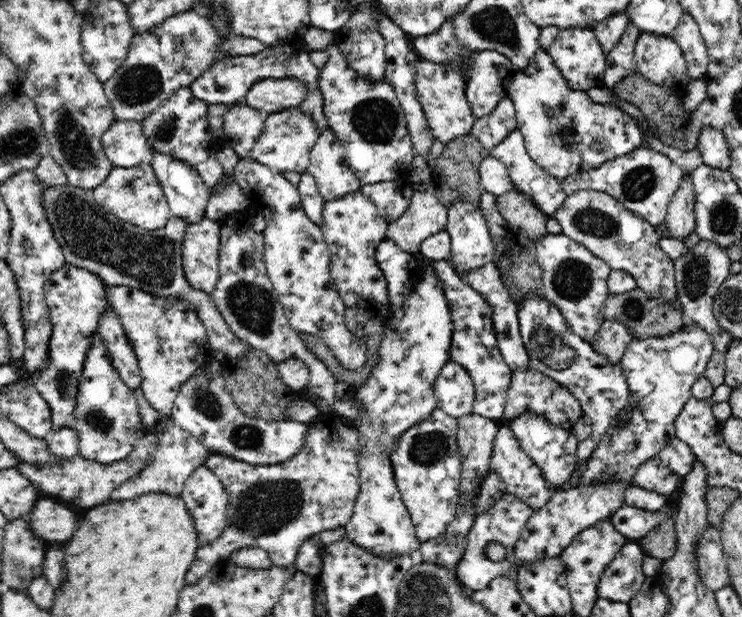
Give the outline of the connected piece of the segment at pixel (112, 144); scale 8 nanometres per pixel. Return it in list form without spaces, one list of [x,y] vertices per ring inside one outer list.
[[[116,120],[102,134],[102,148],[106,151],[106,158],[120,168],[138,166],[151,150],[142,123],[133,120]]]

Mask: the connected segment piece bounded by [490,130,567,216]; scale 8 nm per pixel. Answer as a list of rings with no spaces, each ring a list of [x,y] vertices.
[[[514,130],[514,132],[510,132],[509,136],[506,136],[500,144],[496,144],[490,150],[490,155],[506,165],[508,175],[510,175],[510,179],[512,179],[516,190],[532,199],[536,207],[544,213],[554,216],[558,208],[562,208],[562,204],[566,202],[567,195],[562,191],[561,182],[556,180],[556,177],[550,176],[548,172],[540,168],[532,160],[532,157],[526,150],[525,142],[520,131]]]

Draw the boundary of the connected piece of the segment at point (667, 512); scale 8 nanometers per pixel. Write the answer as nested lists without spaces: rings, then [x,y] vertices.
[[[675,504],[667,509],[650,512],[628,505],[617,508],[610,516],[609,521],[620,534],[629,541],[645,537],[654,527],[657,527],[666,517],[674,518]]]

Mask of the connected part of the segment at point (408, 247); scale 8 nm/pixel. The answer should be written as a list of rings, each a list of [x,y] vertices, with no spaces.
[[[432,182],[413,184],[412,189],[414,193],[408,211],[389,224],[387,238],[405,252],[416,254],[426,238],[445,230],[447,211],[436,199]]]

